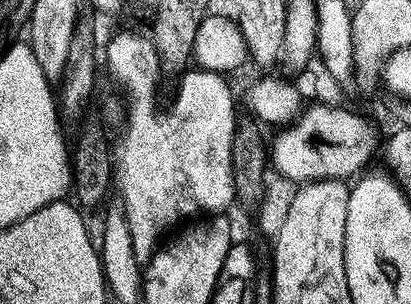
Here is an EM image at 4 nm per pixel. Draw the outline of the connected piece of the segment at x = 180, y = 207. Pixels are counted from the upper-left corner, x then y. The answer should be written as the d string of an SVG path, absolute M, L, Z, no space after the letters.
M135 32L117 33L107 44L107 60L112 78L123 87L123 92L127 95L123 137L119 140L119 149L115 148L113 152L113 184L117 194L123 199L129 234L133 238L133 254L143 266L155 255L160 243L159 235L166 228L173 227L186 216L222 213L227 210L223 208L230 206L231 199L236 199L235 167L231 161L237 131L237 120L234 120L235 102L231 98L230 88L223 81L226 79L220 73L187 70L182 73L183 81L175 92L179 108L173 104L167 112L158 112L155 109L155 91L159 88L161 65L155 46L146 35L138 36Z

